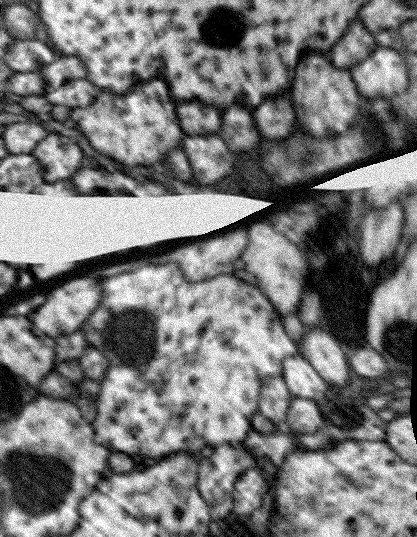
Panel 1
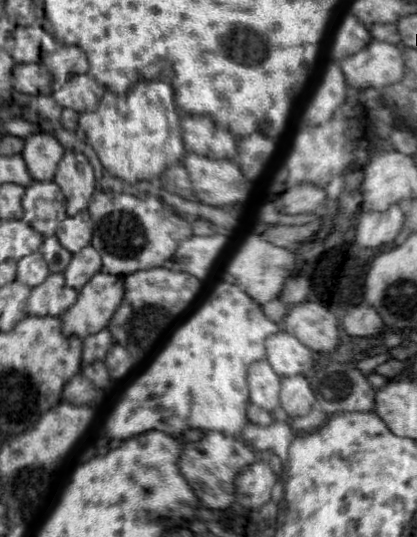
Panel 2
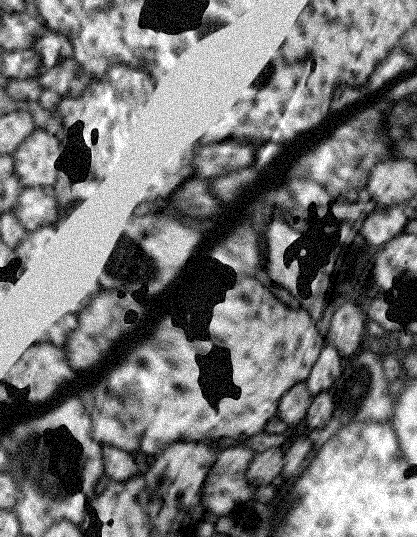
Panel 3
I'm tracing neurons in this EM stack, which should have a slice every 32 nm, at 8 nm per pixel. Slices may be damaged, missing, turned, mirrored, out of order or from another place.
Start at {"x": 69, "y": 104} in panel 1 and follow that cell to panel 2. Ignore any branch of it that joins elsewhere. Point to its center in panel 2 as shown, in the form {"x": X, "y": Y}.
{"x": 80, "y": 93}

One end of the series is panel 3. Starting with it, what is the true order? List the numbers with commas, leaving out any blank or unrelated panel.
3, 2, 1

